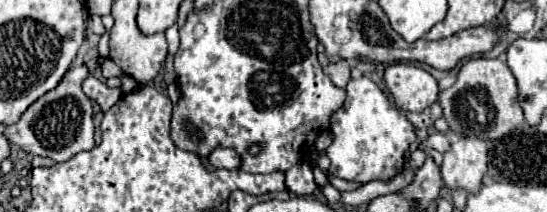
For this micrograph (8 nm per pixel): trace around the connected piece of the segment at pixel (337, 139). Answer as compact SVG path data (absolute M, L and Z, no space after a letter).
M368 77L350 79L346 93L346 103L330 119L330 131L334 139L332 145L326 149L326 155L332 161L328 173L358 183L368 183L374 179L392 179L402 171L406 151L416 139L414 125L400 109L396 109L388 101L382 89Z

